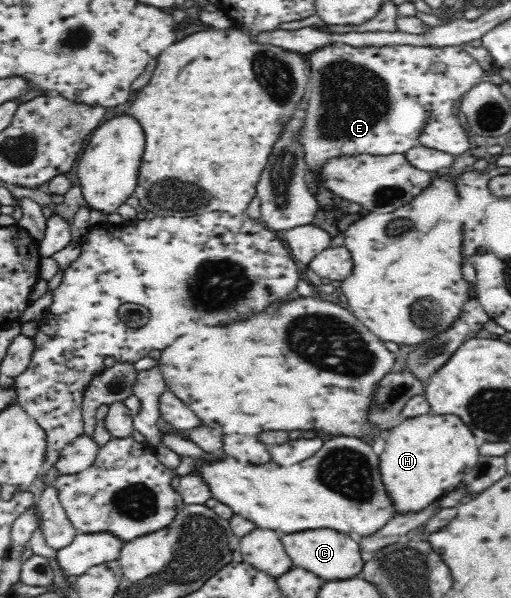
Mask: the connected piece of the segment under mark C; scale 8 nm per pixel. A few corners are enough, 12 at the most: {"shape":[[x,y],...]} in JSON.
{"shape":[[331,530],[281,534],[295,567],[349,580],[365,567],[359,540]]}

